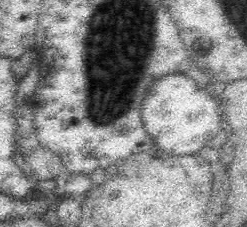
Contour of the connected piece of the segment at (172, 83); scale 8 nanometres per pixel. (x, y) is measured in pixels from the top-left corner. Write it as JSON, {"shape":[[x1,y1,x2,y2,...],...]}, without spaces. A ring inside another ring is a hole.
{"shape":[[167,74,159,78,155,86,149,88,141,108,141,118,145,130,155,138,155,144,165,152,179,154,179,156,199,152,209,144,209,140,219,130,223,130,219,126,221,116,219,116,217,102,203,88,199,88,191,78,183,74],[165,140,177,140,177,142,165,142]]}

